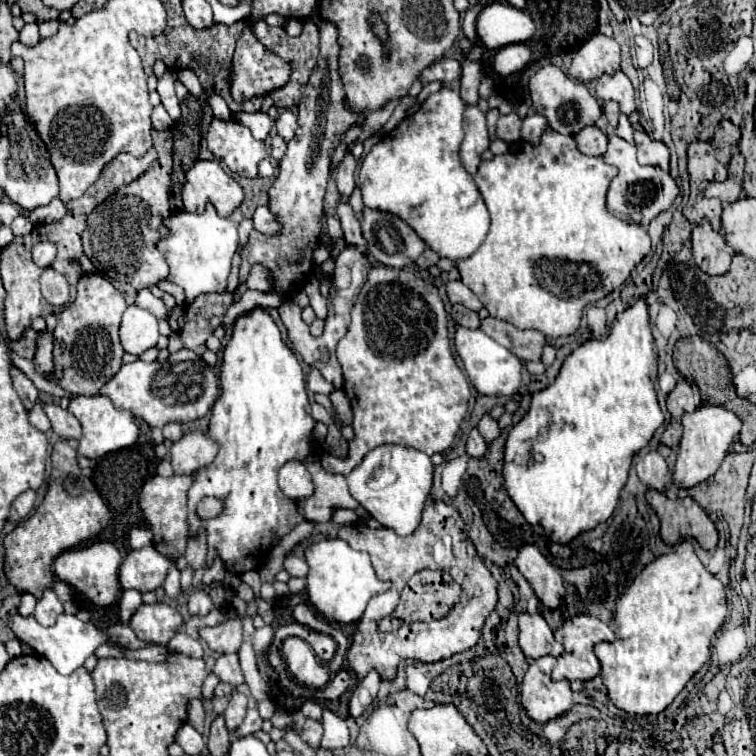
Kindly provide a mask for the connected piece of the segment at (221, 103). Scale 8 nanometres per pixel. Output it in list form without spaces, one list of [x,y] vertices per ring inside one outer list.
[[[211,94],[211,96],[207,98],[207,102],[209,102],[215,118],[219,118],[219,120],[229,120],[229,118],[231,118],[231,110],[227,108],[227,104],[225,104],[225,100],[223,100],[221,96]]]

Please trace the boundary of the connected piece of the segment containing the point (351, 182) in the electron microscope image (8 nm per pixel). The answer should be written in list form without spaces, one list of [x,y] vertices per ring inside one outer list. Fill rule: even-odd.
[[[351,152],[345,154],[345,158],[341,160],[341,164],[337,166],[337,190],[339,194],[345,194],[345,196],[351,196],[351,192],[355,190],[355,158],[351,156]]]

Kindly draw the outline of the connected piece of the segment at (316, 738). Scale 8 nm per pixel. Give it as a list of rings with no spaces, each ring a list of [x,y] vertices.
[[[305,720],[303,730],[301,730],[299,736],[311,748],[319,748],[319,742],[321,742],[321,736],[323,736],[323,724],[315,722],[315,720]]]

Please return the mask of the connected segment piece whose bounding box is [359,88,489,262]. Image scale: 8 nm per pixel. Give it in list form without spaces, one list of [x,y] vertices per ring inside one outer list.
[[[441,88],[431,94],[421,108],[407,116],[399,126],[387,132],[365,156],[359,170],[359,188],[363,192],[363,204],[367,208],[397,214],[405,220],[419,238],[439,254],[439,258],[449,258],[451,262],[469,258],[485,240],[489,232],[489,210],[479,194],[473,176],[463,168],[459,158],[459,146],[463,142],[463,112],[465,104],[461,96],[449,88]]]

